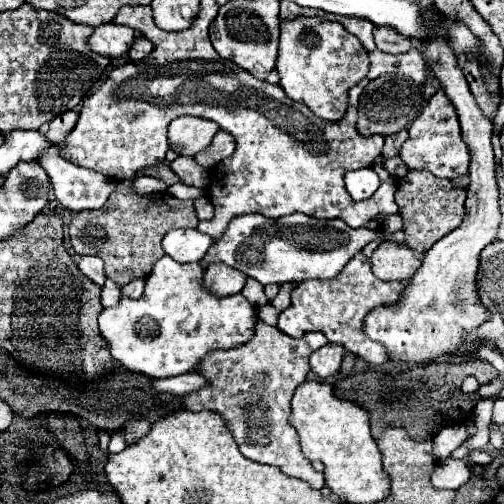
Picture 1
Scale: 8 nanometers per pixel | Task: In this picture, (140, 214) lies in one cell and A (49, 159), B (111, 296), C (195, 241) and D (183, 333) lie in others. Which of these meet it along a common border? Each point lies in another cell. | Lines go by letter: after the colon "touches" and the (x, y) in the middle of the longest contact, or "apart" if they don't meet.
A: touches (100, 207)
B: touches (114, 281)
C: touches (178, 229)
D: touches (155, 264)

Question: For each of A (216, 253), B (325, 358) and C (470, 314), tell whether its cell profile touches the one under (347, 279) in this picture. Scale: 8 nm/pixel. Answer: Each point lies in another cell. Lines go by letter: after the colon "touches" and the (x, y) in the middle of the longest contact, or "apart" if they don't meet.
A: touches (330, 277)
B: touches (338, 344)
C: touches (370, 311)

